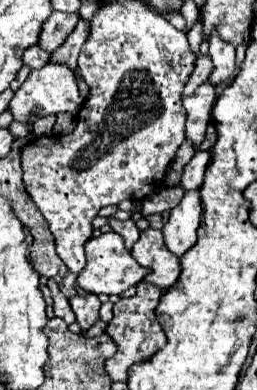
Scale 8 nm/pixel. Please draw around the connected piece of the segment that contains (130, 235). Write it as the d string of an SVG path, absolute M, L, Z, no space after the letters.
M109 219L109 225L111 225L111 229L113 229L115 233L119 233L119 235L125 239L125 247L127 247L127 249L131 249L131 247L137 243L137 239L139 239L139 229L137 229L137 225L135 225L131 219L127 219L127 221Z

